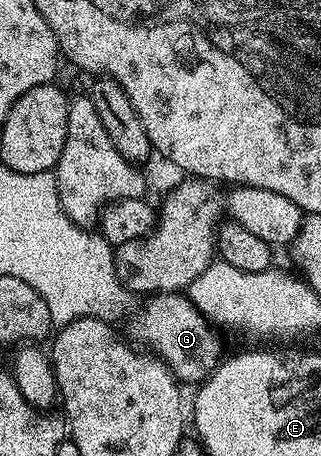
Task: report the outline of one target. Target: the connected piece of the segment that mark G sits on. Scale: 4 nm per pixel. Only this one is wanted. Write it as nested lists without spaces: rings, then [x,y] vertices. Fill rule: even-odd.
[[[163,292],[150,295],[146,300],[149,301],[146,302],[145,308],[139,309],[137,313],[134,311],[128,317],[128,335],[152,355],[161,357],[165,365],[173,371],[173,377],[182,385],[200,385],[217,369],[223,359],[221,340],[217,337],[218,329],[206,320],[205,315],[189,300],[188,295]]]

